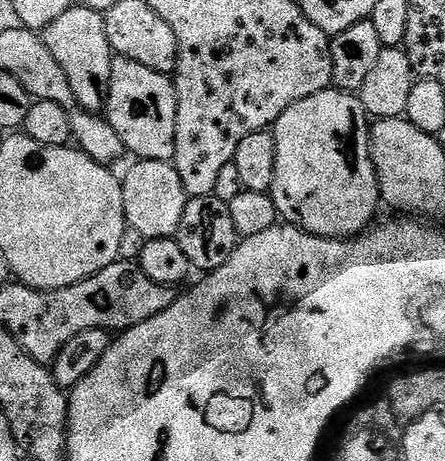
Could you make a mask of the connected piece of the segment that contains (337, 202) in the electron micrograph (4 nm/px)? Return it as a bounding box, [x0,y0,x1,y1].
[271,88,382,240]

